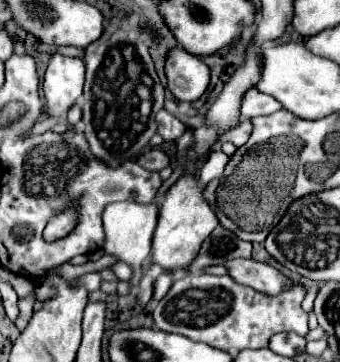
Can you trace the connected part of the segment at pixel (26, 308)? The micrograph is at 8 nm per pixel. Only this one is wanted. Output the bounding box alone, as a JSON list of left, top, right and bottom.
[16,295,36,331]

